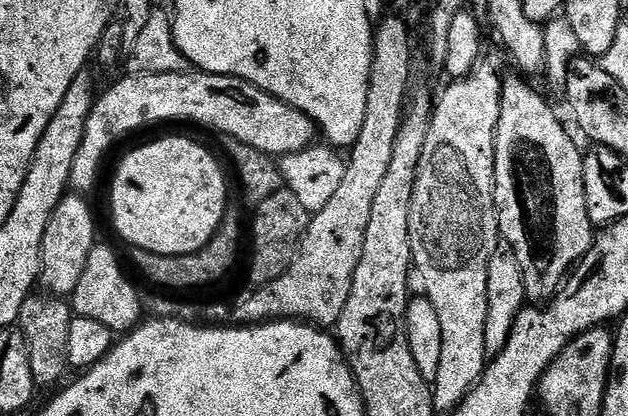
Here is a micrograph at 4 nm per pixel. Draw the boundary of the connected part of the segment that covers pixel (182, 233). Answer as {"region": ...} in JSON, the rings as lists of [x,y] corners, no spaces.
{"region":[[[163,137],[135,149],[119,165],[111,181],[111,221],[135,249],[161,255],[189,255],[201,251],[221,227],[229,208],[227,177],[213,154],[187,137]]]}

